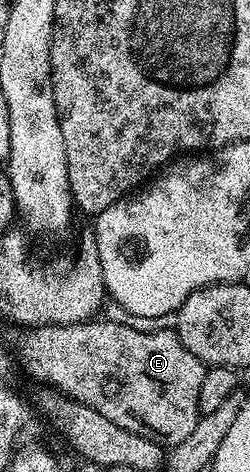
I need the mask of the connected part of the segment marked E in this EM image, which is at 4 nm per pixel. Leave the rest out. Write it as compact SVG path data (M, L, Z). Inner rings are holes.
M93 318L87 320L84 324L48 324L44 328L29 328L21 331L21 333L21 336L16 340L16 356L20 359L21 366L34 379L41 380L41 385L47 386L71 400L77 400L80 404L90 406L90 410L98 410L98 414L102 414L102 418L110 418L110 422L122 426L122 430L142 434L142 438L150 438L154 443L161 446L171 446L183 442L192 433L196 423L200 421L198 394L202 391L202 378L206 371L206 365L197 356L190 354L190 350L186 350L186 346L182 346L182 342L176 336L175 331L169 330L167 327L159 328L153 332L143 332L107 318Z

